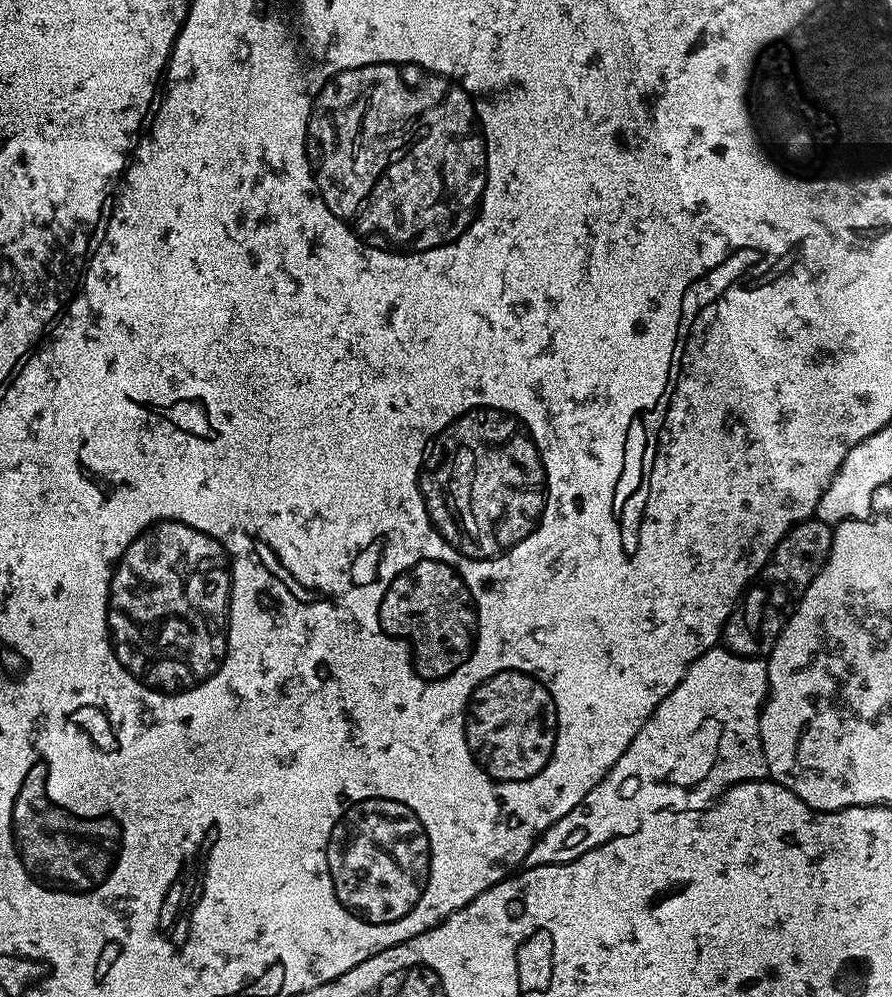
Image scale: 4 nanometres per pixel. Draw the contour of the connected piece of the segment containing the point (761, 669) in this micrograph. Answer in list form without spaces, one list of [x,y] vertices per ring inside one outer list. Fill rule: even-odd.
[[[723,646],[706,650],[706,654],[699,656],[688,667],[682,682],[678,682],[678,686],[674,686],[674,690],[670,690],[670,694],[666,694],[666,698],[662,698],[662,702],[658,702],[654,714],[650,714],[650,718],[642,726],[642,730],[638,730],[638,734],[634,734],[634,742],[630,742],[630,746],[626,746],[622,758],[618,758],[618,762],[614,762],[614,766],[605,774],[602,782],[598,782],[598,786],[594,786],[594,790],[590,790],[590,794],[586,794],[586,798],[582,798],[582,802],[578,802],[578,806],[574,806],[574,810],[570,810],[570,814],[558,818],[558,822],[554,822],[554,826],[547,828],[536,839],[534,846],[530,846],[530,854],[526,854],[523,867],[533,868],[534,866],[550,866],[551,864],[574,862],[574,858],[578,858],[582,854],[586,854],[590,850],[610,842],[615,836],[625,836],[634,830],[638,830],[638,826],[645,818],[653,816],[656,812],[702,810],[721,796],[726,788],[731,788],[733,784],[741,784],[747,780],[765,779],[768,776],[768,767],[766,766],[766,758],[762,750],[762,742],[760,741],[760,709],[763,708],[767,695],[768,666],[763,659],[755,656],[735,656],[729,648]]]

